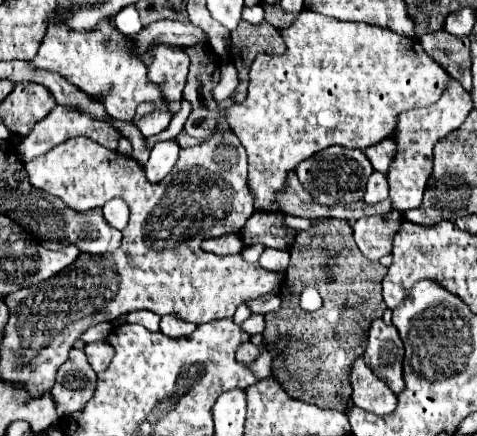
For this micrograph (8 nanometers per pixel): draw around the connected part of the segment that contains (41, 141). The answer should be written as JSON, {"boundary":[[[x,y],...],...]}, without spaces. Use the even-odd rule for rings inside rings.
{"boundary":[[[56,106],[56,108],[54,108],[44,120],[40,120],[40,122],[32,128],[32,132],[18,144],[18,158],[20,158],[22,162],[28,162],[28,160],[32,160],[32,158],[44,156],[44,154],[50,152],[54,146],[58,146],[60,142],[64,142],[64,140],[68,140],[68,138],[74,138],[74,136],[86,136],[86,138],[90,138],[90,140],[94,140],[94,142],[98,142],[98,144],[102,144],[102,146],[106,146],[106,148],[110,148],[110,150],[116,150],[118,138],[120,138],[118,130],[114,130],[110,122],[90,118],[88,114],[82,114],[80,110],[70,110],[70,108],[66,108],[66,106]]]}

